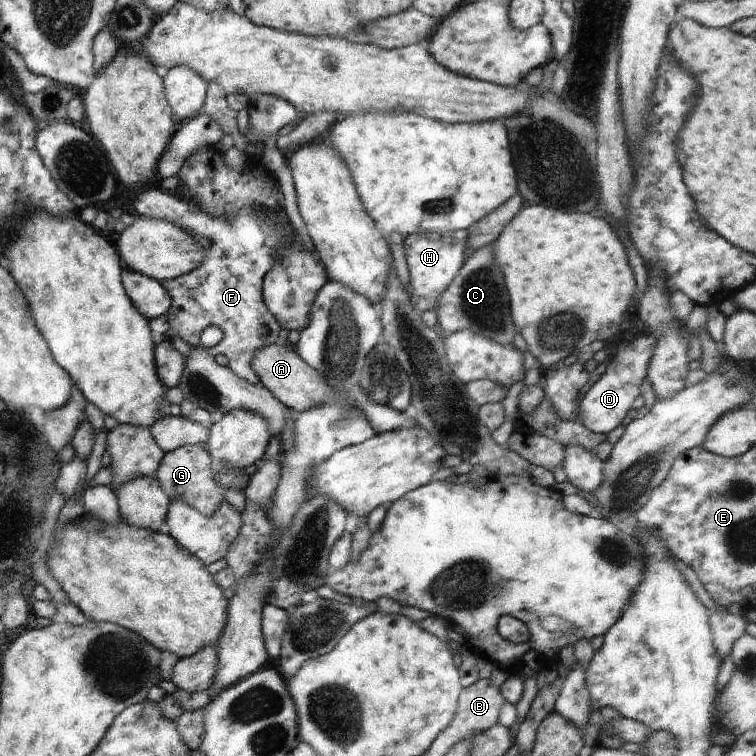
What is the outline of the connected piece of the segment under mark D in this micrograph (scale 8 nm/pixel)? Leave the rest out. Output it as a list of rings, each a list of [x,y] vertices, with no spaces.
[[[651,332],[643,333],[628,343],[626,348],[619,348],[608,361],[605,372],[595,382],[580,402],[580,414],[575,420],[592,432],[608,434],[624,420],[632,409],[635,398],[641,394],[640,387],[647,378],[649,362],[656,346],[656,336]]]

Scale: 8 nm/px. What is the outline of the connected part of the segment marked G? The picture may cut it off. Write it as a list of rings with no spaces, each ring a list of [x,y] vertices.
[[[201,445],[181,446],[172,452],[167,452],[162,458],[157,470],[158,482],[162,490],[171,501],[182,500],[202,516],[212,516],[218,510],[218,506],[225,501],[228,487],[218,484],[214,480],[215,473],[211,467],[212,458],[207,449]]]

